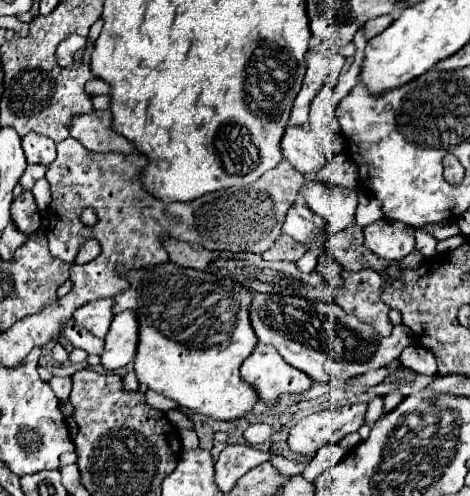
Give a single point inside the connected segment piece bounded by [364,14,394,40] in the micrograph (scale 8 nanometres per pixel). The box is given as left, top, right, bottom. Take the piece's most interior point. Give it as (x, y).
(372, 27)

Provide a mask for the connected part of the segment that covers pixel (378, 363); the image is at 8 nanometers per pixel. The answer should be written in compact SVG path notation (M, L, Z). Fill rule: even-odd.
M256 294L250 306L250 320L258 342L274 346L288 364L320 384L346 384L368 370L384 368L398 360L400 352L412 342L408 336L410 328L404 324L394 326L390 336L378 336L374 328L346 314L338 304L304 300L298 296Z

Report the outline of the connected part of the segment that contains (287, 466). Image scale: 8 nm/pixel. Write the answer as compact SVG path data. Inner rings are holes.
M272 456L268 462L274 468L278 468L278 472L282 472L284 476L288 476L288 474L302 474L302 470L306 468L306 464L300 464L300 462L294 462L294 460L284 460L280 456Z

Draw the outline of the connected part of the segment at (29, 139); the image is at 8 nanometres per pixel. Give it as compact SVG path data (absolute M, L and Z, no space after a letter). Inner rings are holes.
M26 134L22 136L22 148L26 154L28 164L50 164L56 158L56 144L40 134Z

